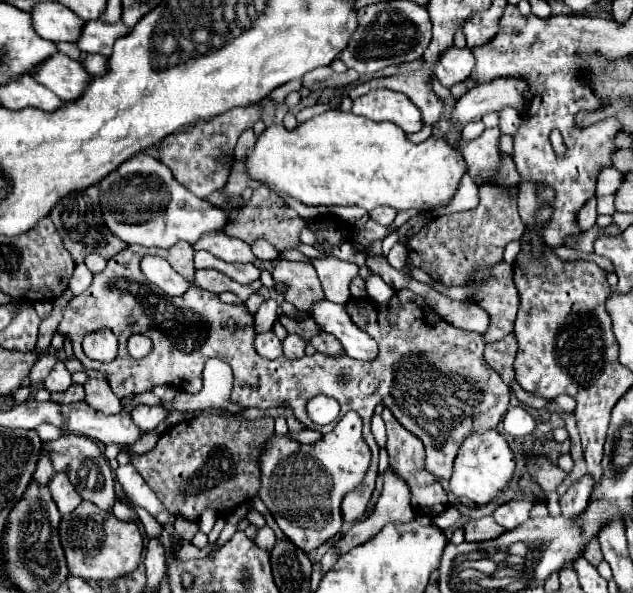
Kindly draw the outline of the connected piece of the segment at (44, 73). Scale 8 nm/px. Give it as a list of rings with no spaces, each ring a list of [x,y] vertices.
[[[55,54],[55,58],[45,60],[37,70],[33,70],[33,78],[55,92],[63,102],[75,102],[85,92],[91,76],[81,66],[81,62],[71,60],[65,54]]]

